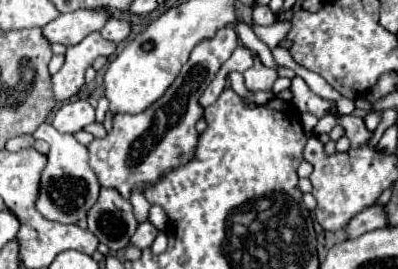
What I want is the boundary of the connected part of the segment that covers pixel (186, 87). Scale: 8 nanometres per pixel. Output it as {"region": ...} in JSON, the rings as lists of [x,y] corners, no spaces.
{"region":[[[222,27],[216,31],[212,39],[200,41],[192,53],[190,61],[182,67],[176,81],[170,89],[156,101],[156,105],[148,107],[144,113],[138,115],[116,115],[112,123],[112,133],[104,139],[94,139],[88,145],[90,153],[90,167],[96,173],[102,187],[118,189],[126,199],[134,187],[144,189],[146,183],[156,183],[176,165],[184,165],[194,153],[198,133],[196,121],[202,117],[200,105],[196,105],[200,93],[210,85],[216,77],[220,65],[232,55],[238,47],[238,37],[232,27]]]}

